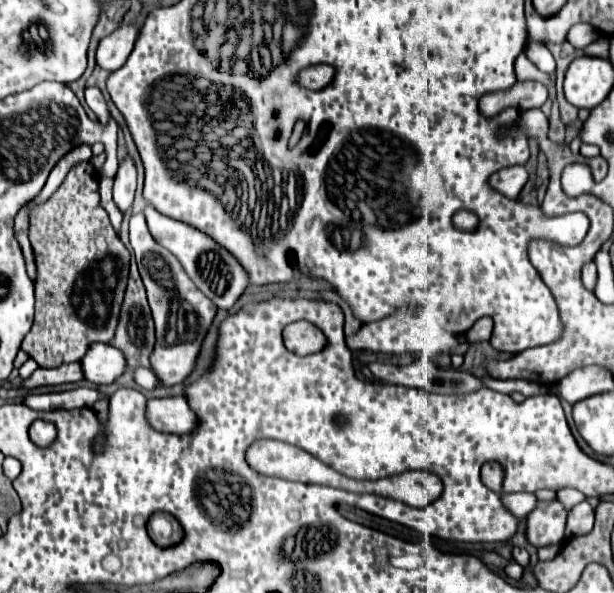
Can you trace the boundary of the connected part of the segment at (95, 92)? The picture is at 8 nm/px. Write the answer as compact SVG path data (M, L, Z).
M86 87L84 97L86 97L88 107L96 113L96 117L98 117L102 123L106 123L106 121L110 119L110 113L108 113L108 109L106 109L104 97L100 95L100 89L98 89L98 87Z

